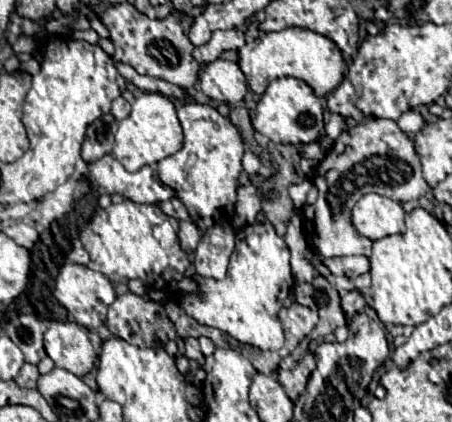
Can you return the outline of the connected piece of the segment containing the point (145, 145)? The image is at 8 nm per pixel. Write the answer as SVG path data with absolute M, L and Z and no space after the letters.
M145 92L133 102L131 114L119 122L119 130L115 134L115 144L113 144L113 156L125 166L129 172L137 172L139 168L147 164L157 164L159 160L175 154L183 144L183 130L177 120L177 112L173 102L155 92Z

